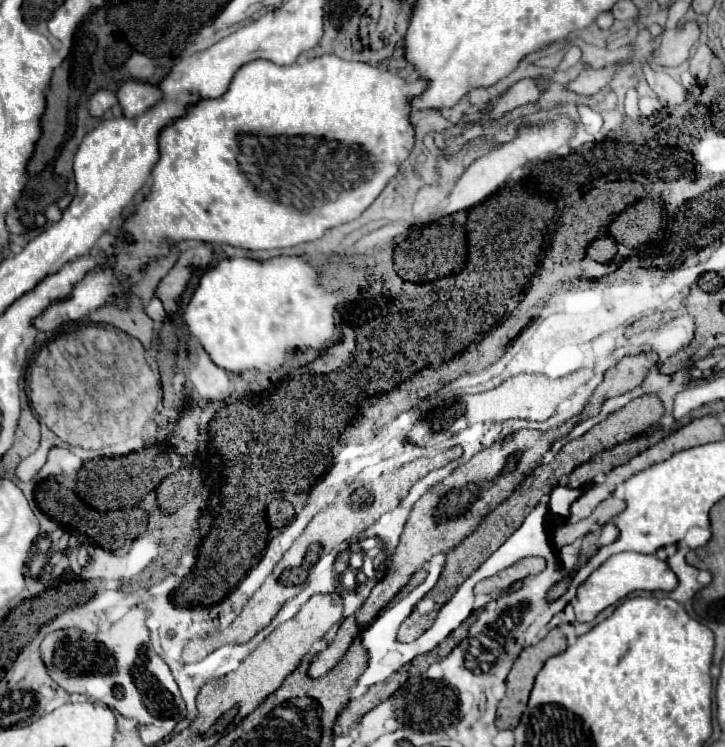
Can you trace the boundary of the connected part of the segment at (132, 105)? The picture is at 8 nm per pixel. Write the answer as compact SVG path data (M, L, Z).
M126 81L118 89L118 101L120 101L126 117L136 117L136 115L142 115L144 111L148 111L158 101L162 101L162 93L154 85Z

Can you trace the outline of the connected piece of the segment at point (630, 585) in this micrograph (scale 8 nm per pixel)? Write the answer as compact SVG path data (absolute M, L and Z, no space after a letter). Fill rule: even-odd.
M634 551L612 555L608 561L604 561L580 587L578 587L578 601L574 605L576 621L592 621L600 611L606 607L618 603L632 591L674 591L678 585L678 577L674 577L672 569L666 561L660 561L654 555L642 555Z

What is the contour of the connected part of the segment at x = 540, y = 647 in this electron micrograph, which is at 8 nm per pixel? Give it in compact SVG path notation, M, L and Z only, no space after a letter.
M556 627L556 629L552 629L540 643L536 643L536 645L524 649L524 651L518 655L518 659L514 661L512 671L510 671L508 677L506 677L506 695L504 695L504 699L500 701L500 705L498 705L498 717L496 717L496 727L498 727L498 729L514 729L514 727L518 725L520 715L522 715L524 709L526 709L528 695L530 695L530 691L532 691L536 673L542 669L542 665L546 663L546 659L550 659L550 657L554 657L554 655L560 655L564 649L566 649L566 637L564 637L564 633Z

